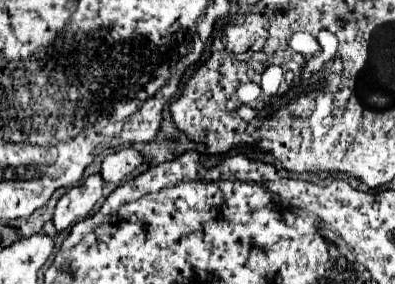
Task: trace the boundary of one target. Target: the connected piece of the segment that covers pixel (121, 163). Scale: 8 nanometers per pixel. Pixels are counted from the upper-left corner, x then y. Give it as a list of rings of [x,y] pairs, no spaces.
[[[123,148],[115,154],[109,154],[103,160],[101,166],[101,176],[105,182],[119,184],[123,182],[131,172],[135,172],[137,166],[143,164],[143,156],[135,148]]]

